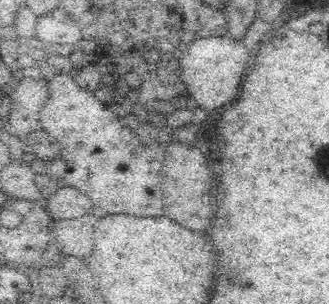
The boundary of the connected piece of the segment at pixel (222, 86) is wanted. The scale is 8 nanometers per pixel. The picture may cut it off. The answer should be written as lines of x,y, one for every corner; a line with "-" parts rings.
228,36
196,38
182,56
182,82
200,108
214,110
237,98
251,56
243,40
233,40

